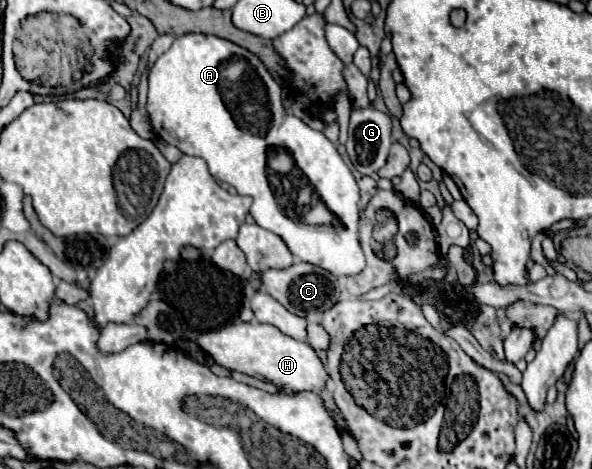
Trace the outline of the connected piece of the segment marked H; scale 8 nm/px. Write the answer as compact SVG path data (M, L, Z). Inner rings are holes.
M256 320L254 322L234 322L220 330L198 336L196 344L200 346L200 350L210 354L216 364L220 364L228 370L236 370L236 372L272 382L278 388L286 388L292 392L304 392L304 390L318 392L324 388L326 370L324 370L320 358L316 356L316 352L306 342L288 338L274 326L260 324Z

